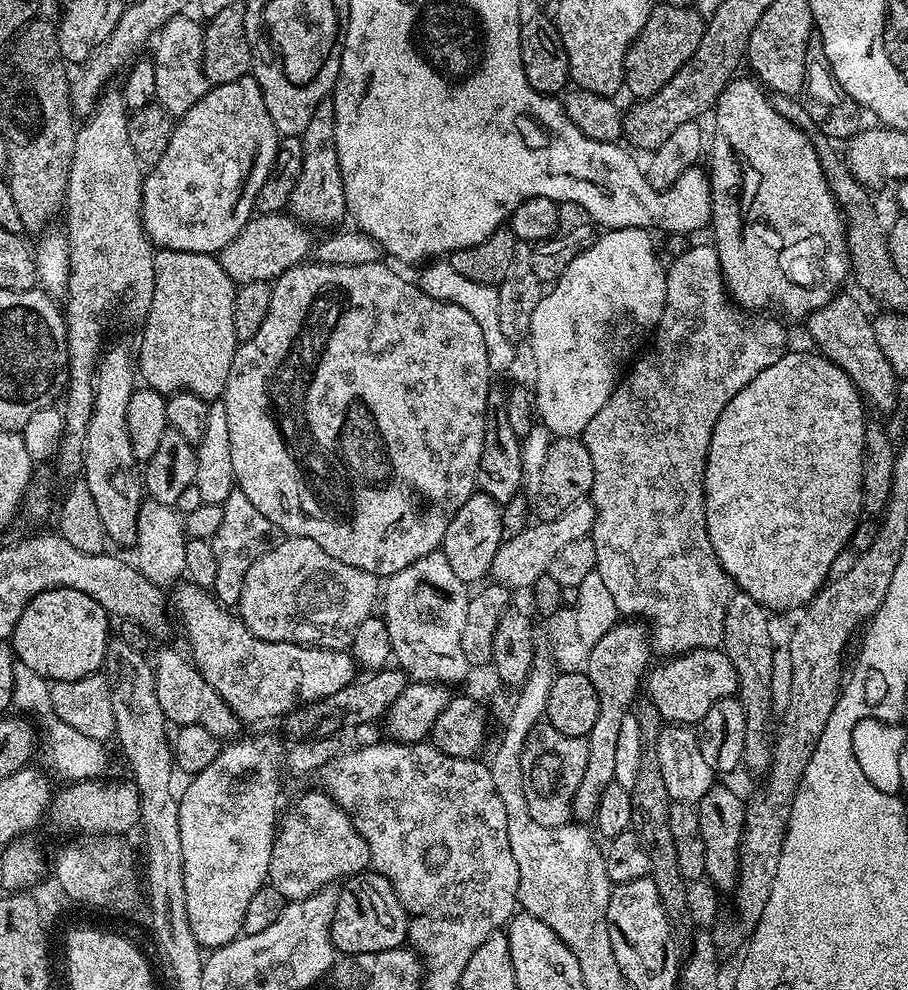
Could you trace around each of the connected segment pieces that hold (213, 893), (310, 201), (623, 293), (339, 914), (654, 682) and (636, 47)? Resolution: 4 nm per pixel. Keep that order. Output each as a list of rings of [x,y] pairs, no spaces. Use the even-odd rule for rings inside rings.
[[[260,736],[257,740],[240,740],[236,738],[228,745],[221,747],[218,758],[206,766],[198,775],[187,781],[184,793],[179,793],[180,801],[180,837],[182,838],[182,862],[184,863],[184,881],[186,882],[186,918],[190,918],[190,930],[194,938],[200,943],[201,949],[211,950],[226,946],[244,930],[244,919],[246,918],[246,906],[250,906],[250,898],[258,894],[258,890],[265,887],[268,878],[268,867],[270,866],[270,854],[272,844],[276,841],[276,830],[278,827],[278,812],[276,816],[276,803],[280,800],[280,764],[282,768],[282,757],[285,755],[285,745],[280,745],[276,736]]]
[[[325,98],[314,106],[314,114],[302,133],[302,174],[298,174],[298,186],[290,194],[287,211],[297,222],[313,229],[332,230],[340,219],[345,219],[348,207],[346,194],[342,190],[342,170],[338,170],[338,146],[336,145],[336,119],[334,102]]]
[[[613,228],[597,235],[596,241],[586,249],[570,266],[566,266],[564,273],[545,291],[540,297],[538,307],[534,310],[534,318],[530,318],[530,330],[528,331],[527,347],[532,347],[532,364],[536,367],[536,386],[534,385],[534,412],[539,423],[546,425],[553,437],[574,436],[583,437],[586,426],[594,419],[594,414],[606,406],[610,394],[615,390],[622,376],[622,369],[629,363],[628,355],[640,344],[644,335],[655,333],[656,324],[662,318],[662,310],[666,306],[666,278],[668,273],[665,265],[660,265],[660,256],[652,245],[653,233],[647,228]]]
[[[365,870],[357,876],[349,876],[337,891],[332,919],[332,945],[337,953],[349,956],[398,948],[407,941],[408,922],[408,912],[392,883],[378,871]]]
[[[719,647],[694,649],[693,652],[682,653],[663,662],[665,664],[658,665],[656,669],[653,667],[646,676],[646,696],[658,710],[661,721],[685,726],[699,725],[714,702],[737,695],[738,678],[734,662],[730,662]]]
[[[666,2],[657,3],[652,9],[646,26],[638,34],[638,38],[628,47],[624,59],[624,88],[633,92],[633,97],[653,96],[674,74],[678,74],[685,62],[698,50],[698,42],[702,42],[705,17],[699,16],[695,7],[675,8]]]

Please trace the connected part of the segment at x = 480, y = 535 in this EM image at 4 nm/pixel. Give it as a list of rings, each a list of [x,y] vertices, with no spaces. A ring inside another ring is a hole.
[[[475,491],[454,514],[450,526],[446,526],[443,554],[450,567],[467,586],[472,586],[475,580],[483,581],[492,571],[494,554],[498,554],[502,541],[505,539],[502,518],[502,508],[494,502],[485,492]]]

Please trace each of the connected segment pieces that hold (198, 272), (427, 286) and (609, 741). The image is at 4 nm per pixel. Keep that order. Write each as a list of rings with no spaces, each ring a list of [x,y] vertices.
[[[169,248],[157,251],[154,270],[154,298],[150,298],[150,310],[142,321],[144,333],[140,336],[140,356],[138,352],[139,379],[155,392],[189,392],[201,396],[206,402],[223,397],[226,378],[230,378],[230,362],[234,362],[238,347],[234,328],[237,285],[233,284],[226,270],[222,270],[219,259],[207,252],[175,252]]]
[[[437,258],[425,263],[420,270],[418,283],[422,291],[430,294],[430,298],[438,302],[450,302],[454,306],[462,306],[462,310],[466,310],[466,314],[470,314],[470,318],[478,322],[478,326],[482,329],[482,339],[486,341],[488,365],[492,367],[493,373],[510,371],[512,363],[516,360],[517,345],[510,338],[506,338],[506,333],[502,331],[502,321],[498,318],[498,287],[473,282],[471,278],[458,274],[458,270],[450,266],[447,258]]]
[[[636,618],[621,619],[613,628],[606,630],[603,638],[598,638],[598,642],[594,642],[589,652],[587,673],[590,682],[594,682],[594,691],[598,693],[598,718],[594,721],[594,730],[590,730],[586,738],[586,770],[582,774],[582,782],[578,782],[578,794],[574,794],[572,803],[572,815],[580,822],[588,822],[595,817],[602,790],[614,783],[618,734],[622,731],[623,723],[629,720],[630,713],[637,703],[636,691],[639,688],[641,691],[642,681],[649,667],[648,659],[654,656],[649,629]]]

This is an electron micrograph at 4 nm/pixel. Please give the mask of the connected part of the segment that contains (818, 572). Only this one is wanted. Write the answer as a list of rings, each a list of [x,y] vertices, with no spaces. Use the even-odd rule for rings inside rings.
[[[785,351],[774,366],[766,366],[758,378],[754,378],[722,410],[718,422],[714,426],[714,434],[710,438],[708,457],[704,467],[704,513],[706,514],[706,530],[710,534],[710,546],[714,546],[714,554],[722,566],[722,570],[732,579],[739,591],[750,594],[754,602],[776,612],[788,612],[791,608],[803,609],[816,597],[816,593],[829,583],[831,562],[840,551],[849,547],[849,540],[862,519],[864,503],[862,502],[862,458],[864,457],[864,416],[865,401],[849,376],[833,364],[827,356],[812,352]]]

